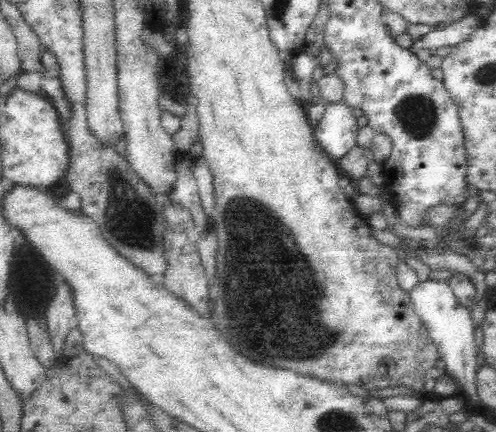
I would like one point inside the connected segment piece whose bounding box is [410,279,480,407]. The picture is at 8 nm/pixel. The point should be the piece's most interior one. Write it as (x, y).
(450, 327)

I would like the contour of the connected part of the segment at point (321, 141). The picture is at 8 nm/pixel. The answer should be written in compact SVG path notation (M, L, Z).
M338 102L325 108L314 126L313 137L321 153L335 163L359 146L356 141L358 130L356 117L346 104Z

